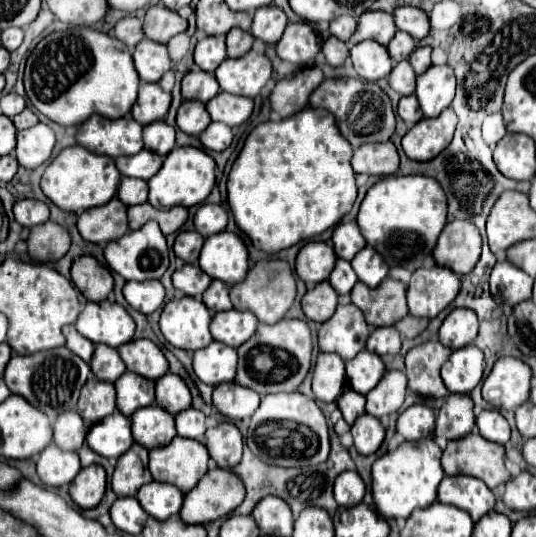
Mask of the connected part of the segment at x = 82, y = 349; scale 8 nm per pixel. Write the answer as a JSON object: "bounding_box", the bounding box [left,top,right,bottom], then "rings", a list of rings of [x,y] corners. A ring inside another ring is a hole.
{"bounding_box":[63,325,95,363],"rings":[[[73,325],[63,327],[63,335],[65,335],[65,339],[67,339],[67,347],[69,347],[75,355],[79,355],[85,363],[89,363],[91,357],[93,357],[95,345],[93,345],[89,339],[85,339],[83,335],[79,335]]]}

